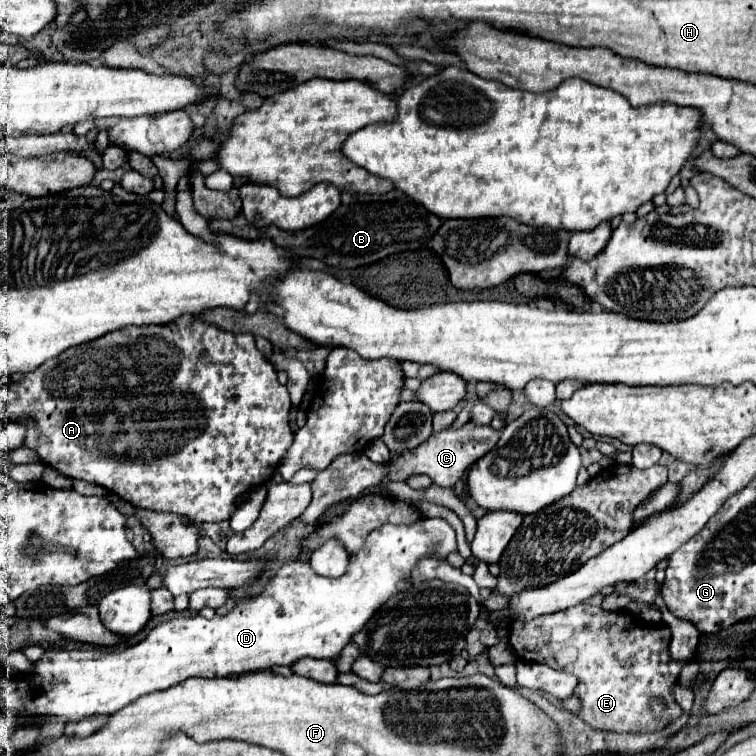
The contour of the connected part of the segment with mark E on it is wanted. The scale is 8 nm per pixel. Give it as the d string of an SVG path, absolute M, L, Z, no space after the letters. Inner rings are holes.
M588 603L542 615L524 623L524 627L512 625L510 629L510 647L516 657L574 673L578 677L578 717L592 729L614 733L660 731L682 715L672 689L678 685L680 671L688 661L674 661L668 645L670 629L664 623L646 623L626 609L606 611ZM652 697L666 703L662 719L654 719L654 711L650 711Z

